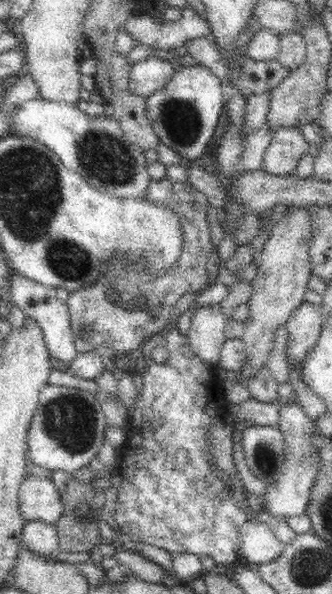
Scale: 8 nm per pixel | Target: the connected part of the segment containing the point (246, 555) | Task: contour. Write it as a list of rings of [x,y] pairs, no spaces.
[[[245,522],[239,532],[240,557],[251,566],[262,565],[279,558],[284,545],[264,524]]]

